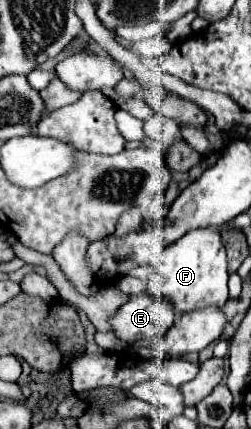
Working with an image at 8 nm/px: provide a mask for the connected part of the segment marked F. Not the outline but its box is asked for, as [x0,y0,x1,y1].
[145,228,227,312]

